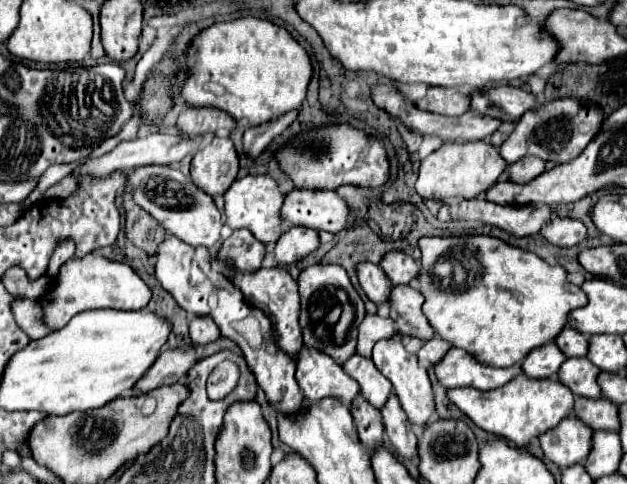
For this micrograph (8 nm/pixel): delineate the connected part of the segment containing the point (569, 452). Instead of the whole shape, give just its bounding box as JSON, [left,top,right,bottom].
[539,416,591,466]

